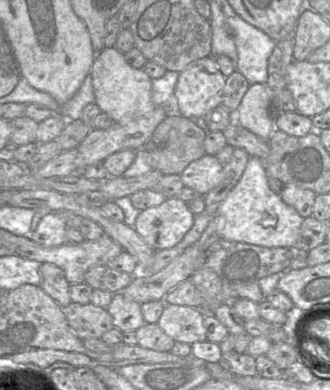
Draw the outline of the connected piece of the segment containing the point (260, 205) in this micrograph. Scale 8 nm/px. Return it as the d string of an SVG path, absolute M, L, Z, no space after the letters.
M250 157L237 184L230 190L217 211L217 235L227 241L263 247L291 248L295 245L304 218L283 202L268 185L265 162Z

